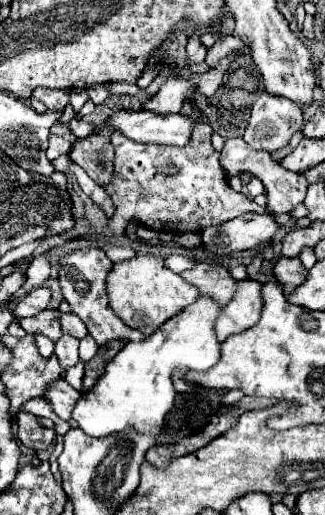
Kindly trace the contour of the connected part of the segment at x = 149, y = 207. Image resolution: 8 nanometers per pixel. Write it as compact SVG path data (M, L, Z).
M201 122L193 128L191 142L183 148L163 144L139 144L113 132L111 142L115 146L115 178L105 186L113 204L117 206L115 216L101 232L89 232L83 238L113 238L125 232L131 218L157 232L201 232L207 226L223 224L245 212L269 214L267 206L259 206L245 194L231 190L227 184L227 172L219 164L219 152L211 146L211 126Z

